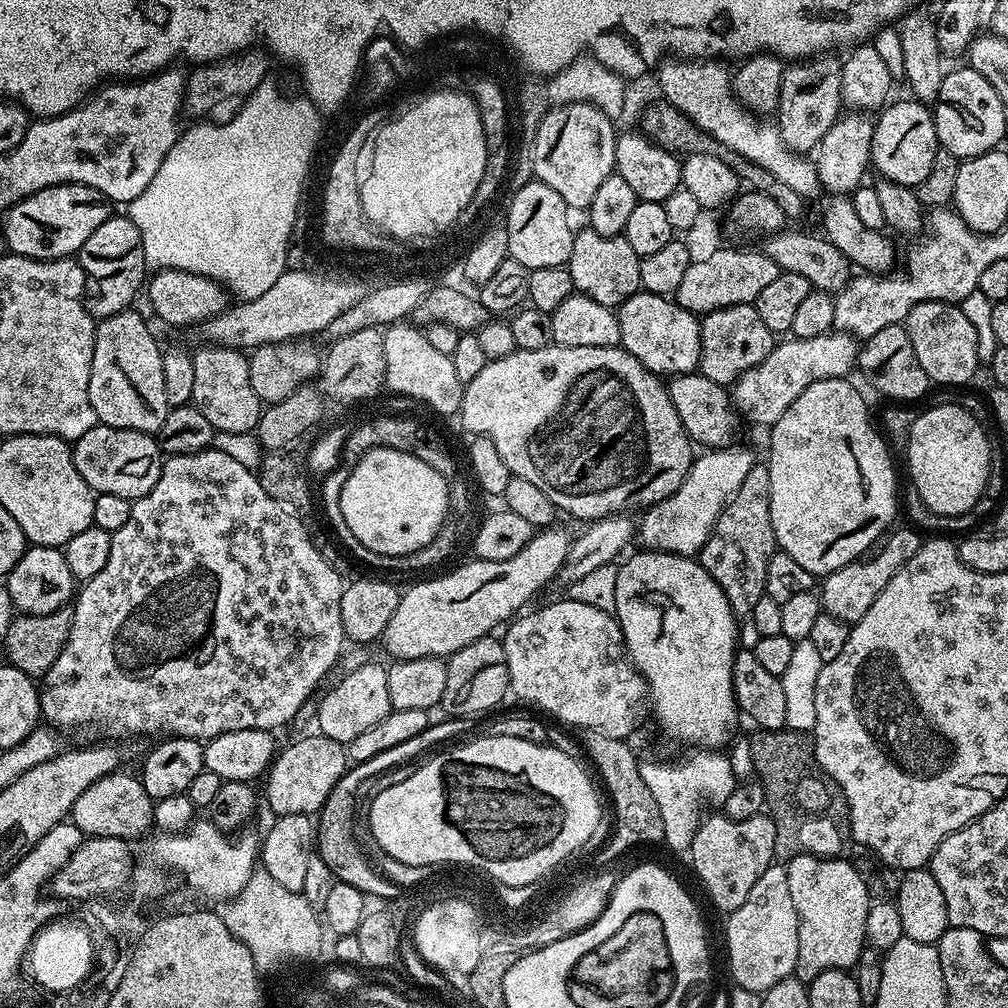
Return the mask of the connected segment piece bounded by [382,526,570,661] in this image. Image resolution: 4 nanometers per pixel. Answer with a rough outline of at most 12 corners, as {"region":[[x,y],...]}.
{"region":[[570,536],[405,587],[393,661],[453,656],[560,575]]}

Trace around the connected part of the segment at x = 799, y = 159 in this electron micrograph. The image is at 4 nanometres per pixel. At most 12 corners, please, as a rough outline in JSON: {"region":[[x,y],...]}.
{"region":[[665,59],[661,97],[812,198],[815,163],[737,101],[720,60]]}

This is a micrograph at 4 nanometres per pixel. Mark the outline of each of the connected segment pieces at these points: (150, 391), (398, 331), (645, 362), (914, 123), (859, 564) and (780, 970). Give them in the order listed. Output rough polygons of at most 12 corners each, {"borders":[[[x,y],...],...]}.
{"borders":[[[136,310],[99,321],[90,406],[159,433],[162,344]],[[408,322],[383,329],[387,391],[455,417],[450,356]],[[635,292],[620,342],[661,378],[700,366],[700,320],[675,299]],[[915,98],[875,117],[870,164],[915,186],[941,147],[933,109]],[[898,528],[819,581],[824,614],[851,626],[922,543]],[[787,867],[727,913],[735,987],[766,993],[798,962]]]}

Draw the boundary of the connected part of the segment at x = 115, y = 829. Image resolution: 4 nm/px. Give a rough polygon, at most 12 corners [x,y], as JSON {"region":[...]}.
{"region":[[117,770],[74,802],[85,837],[135,842],[153,827],[139,775]]}

